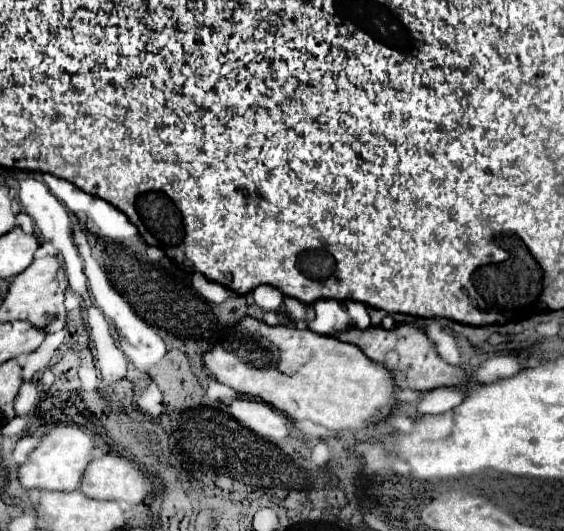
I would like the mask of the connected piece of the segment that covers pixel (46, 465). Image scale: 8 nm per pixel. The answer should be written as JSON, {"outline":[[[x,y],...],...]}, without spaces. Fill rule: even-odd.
{"outline":[[[54,426],[40,442],[40,446],[30,454],[30,458],[18,468],[20,484],[40,490],[60,490],[60,492],[72,492],[80,488],[80,480],[84,476],[86,466],[92,460],[94,440],[90,434],[80,430],[78,426]]]}

